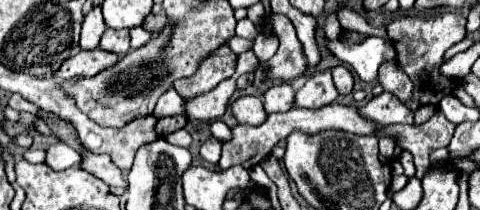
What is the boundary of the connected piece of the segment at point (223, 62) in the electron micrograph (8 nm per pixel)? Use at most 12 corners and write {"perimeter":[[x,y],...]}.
{"perimeter":[[228,45],[208,55],[196,75],[178,79],[174,89],[182,97],[212,91],[232,77],[236,55]]}

